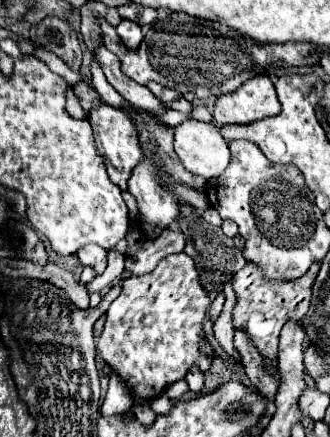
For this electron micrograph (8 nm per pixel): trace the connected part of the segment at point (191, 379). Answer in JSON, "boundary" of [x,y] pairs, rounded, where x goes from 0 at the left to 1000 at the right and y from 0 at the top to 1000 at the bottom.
{"boundary":[[[582,842],[582,851],[564,856],[564,874],[570,874],[570,883],[576,883],[582,897],[606,897],[612,883],[618,883],[618,856],[600,851],[600,842],[594,847]]]}

